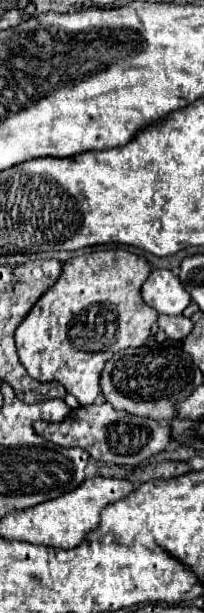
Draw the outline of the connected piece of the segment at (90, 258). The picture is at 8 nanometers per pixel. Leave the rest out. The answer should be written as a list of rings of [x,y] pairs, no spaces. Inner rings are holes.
[[[125,249],[93,251],[65,261],[59,281],[43,293],[37,305],[33,305],[33,309],[27,313],[25,321],[21,321],[21,327],[17,327],[17,355],[27,373],[41,383],[57,381],[67,389],[67,393],[75,395],[81,405],[91,405],[101,395],[99,379],[105,361],[109,361],[109,357],[121,349],[145,345],[151,335],[151,327],[159,317],[159,313],[141,299],[141,285],[149,273],[149,261]]]

